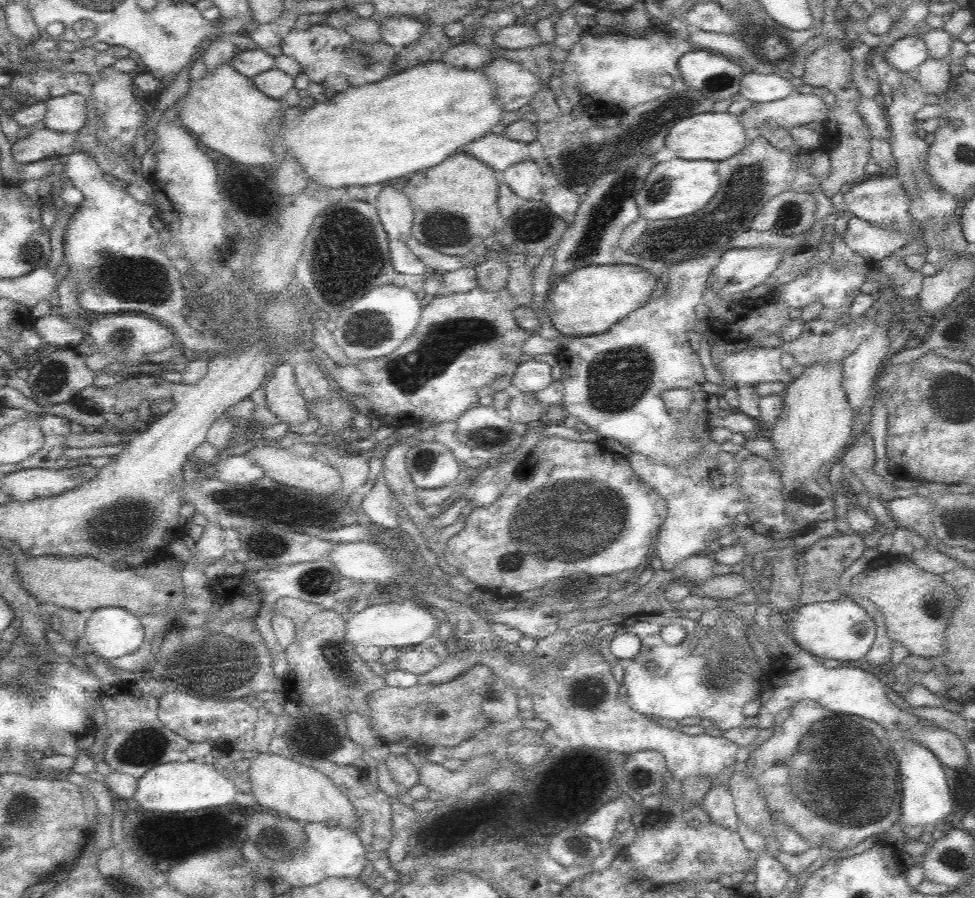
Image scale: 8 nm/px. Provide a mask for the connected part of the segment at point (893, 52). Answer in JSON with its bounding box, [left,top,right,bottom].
[887,34,929,73]

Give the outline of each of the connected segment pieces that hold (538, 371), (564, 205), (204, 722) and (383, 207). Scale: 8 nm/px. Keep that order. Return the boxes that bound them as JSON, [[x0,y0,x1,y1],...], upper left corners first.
[[511,359,552,394],[540,185,581,226],[158,688,258,755],[376,186,414,241]]

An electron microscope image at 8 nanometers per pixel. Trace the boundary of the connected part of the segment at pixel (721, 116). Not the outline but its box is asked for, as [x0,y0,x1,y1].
[665,112,746,160]

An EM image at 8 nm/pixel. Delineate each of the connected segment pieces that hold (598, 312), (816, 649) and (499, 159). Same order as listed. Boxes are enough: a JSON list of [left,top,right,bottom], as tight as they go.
[[543,258,663,336],[787,593,876,662],[461,131,531,171]]

